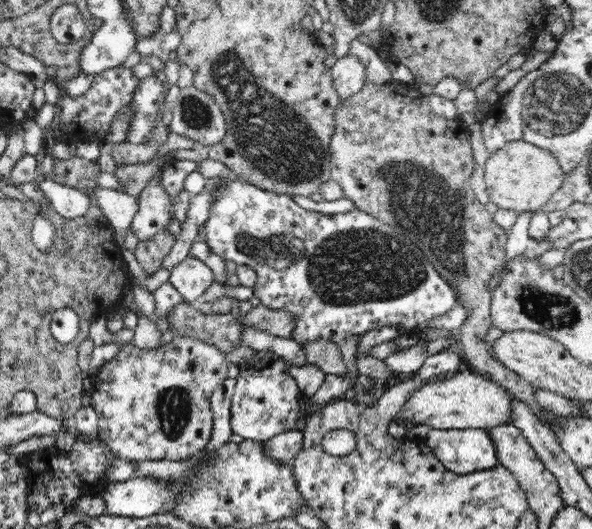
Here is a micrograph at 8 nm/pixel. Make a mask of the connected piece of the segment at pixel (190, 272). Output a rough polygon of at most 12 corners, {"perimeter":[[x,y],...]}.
{"perimeter":[[189,255],[168,283],[194,304],[214,281],[212,269]]}

